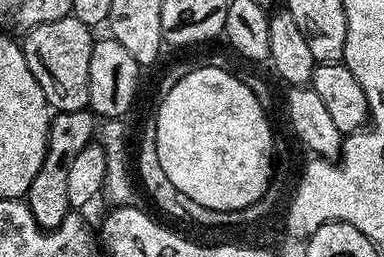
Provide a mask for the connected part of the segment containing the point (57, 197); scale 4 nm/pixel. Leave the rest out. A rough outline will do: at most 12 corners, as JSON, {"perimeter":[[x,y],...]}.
{"perimeter":[[91,109],[56,112],[26,201],[46,230],[73,213],[66,176],[93,141]]}

